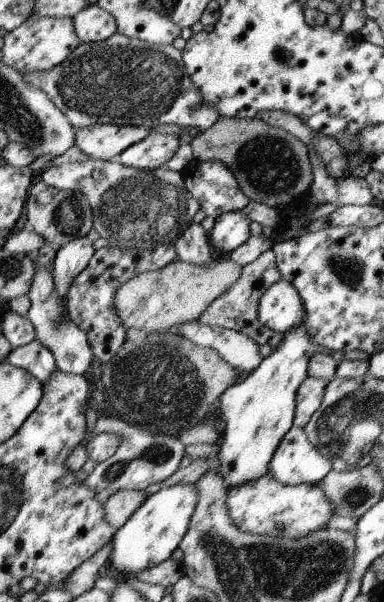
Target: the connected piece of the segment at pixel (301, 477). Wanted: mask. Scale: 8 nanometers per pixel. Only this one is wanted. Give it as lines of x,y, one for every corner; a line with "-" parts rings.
291,427
274,450
267,475
284,486
315,485
330,470
330,460
310,444
303,430

